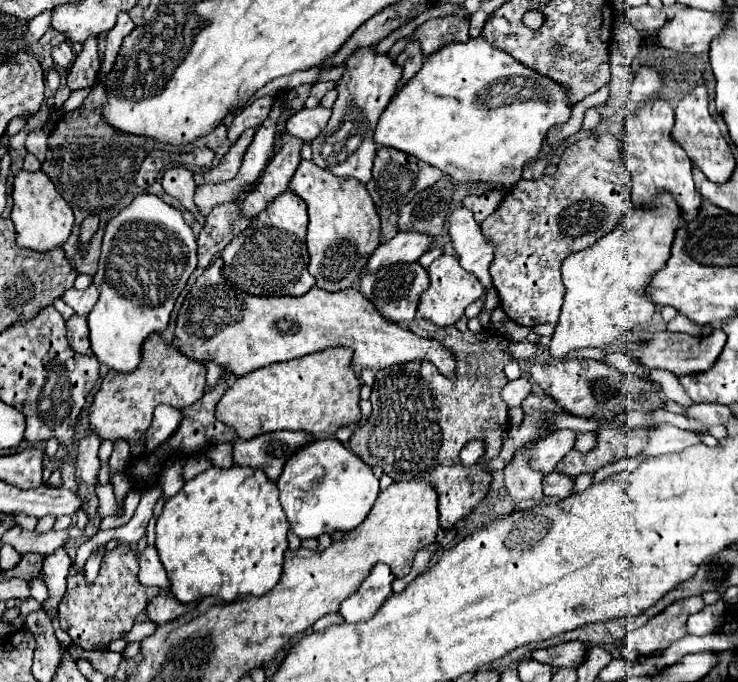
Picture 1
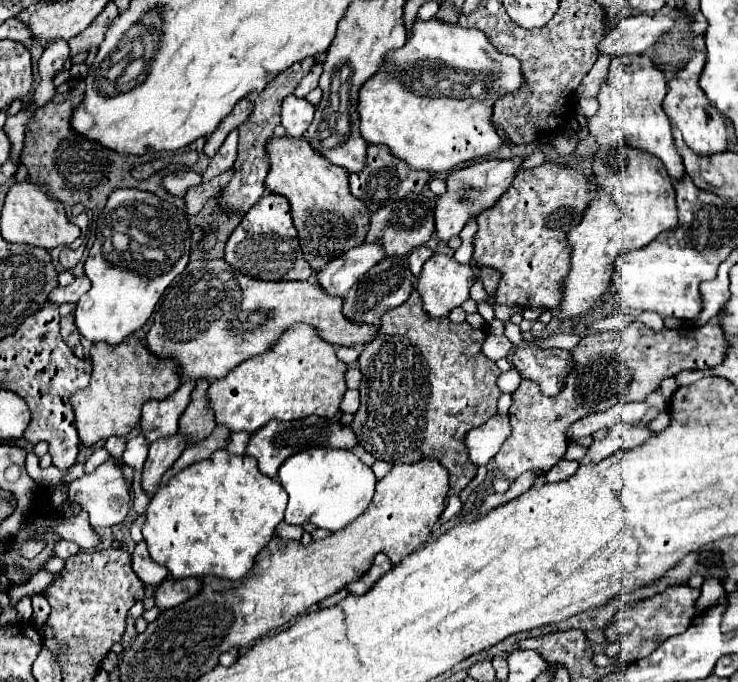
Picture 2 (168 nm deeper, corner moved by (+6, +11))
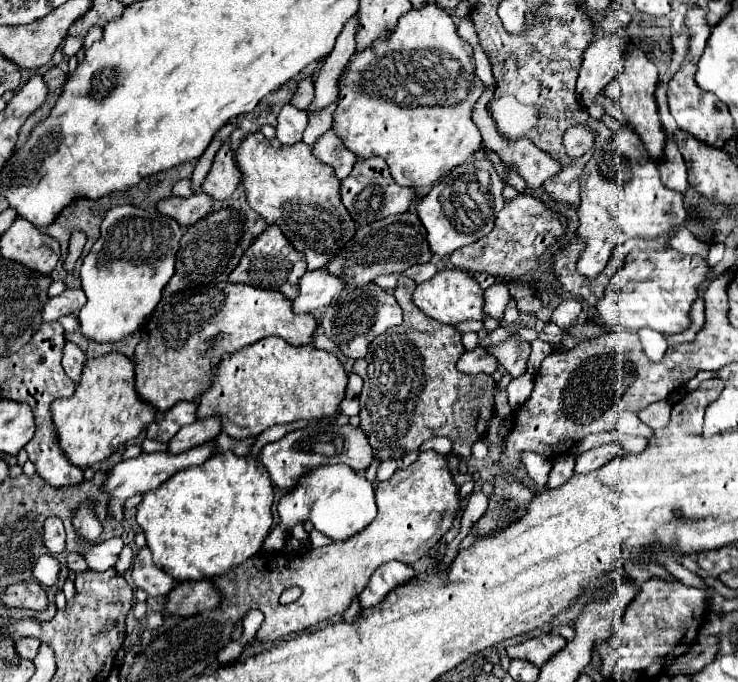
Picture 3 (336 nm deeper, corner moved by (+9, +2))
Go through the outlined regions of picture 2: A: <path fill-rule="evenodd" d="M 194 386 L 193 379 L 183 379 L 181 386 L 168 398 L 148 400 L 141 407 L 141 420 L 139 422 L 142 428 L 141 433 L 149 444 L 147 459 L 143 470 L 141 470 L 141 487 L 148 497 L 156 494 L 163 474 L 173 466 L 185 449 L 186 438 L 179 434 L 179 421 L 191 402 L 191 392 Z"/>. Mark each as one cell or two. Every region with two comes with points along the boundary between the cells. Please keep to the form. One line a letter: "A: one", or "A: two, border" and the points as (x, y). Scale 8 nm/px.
A: two, border (178, 433), (156, 439), (149, 444)

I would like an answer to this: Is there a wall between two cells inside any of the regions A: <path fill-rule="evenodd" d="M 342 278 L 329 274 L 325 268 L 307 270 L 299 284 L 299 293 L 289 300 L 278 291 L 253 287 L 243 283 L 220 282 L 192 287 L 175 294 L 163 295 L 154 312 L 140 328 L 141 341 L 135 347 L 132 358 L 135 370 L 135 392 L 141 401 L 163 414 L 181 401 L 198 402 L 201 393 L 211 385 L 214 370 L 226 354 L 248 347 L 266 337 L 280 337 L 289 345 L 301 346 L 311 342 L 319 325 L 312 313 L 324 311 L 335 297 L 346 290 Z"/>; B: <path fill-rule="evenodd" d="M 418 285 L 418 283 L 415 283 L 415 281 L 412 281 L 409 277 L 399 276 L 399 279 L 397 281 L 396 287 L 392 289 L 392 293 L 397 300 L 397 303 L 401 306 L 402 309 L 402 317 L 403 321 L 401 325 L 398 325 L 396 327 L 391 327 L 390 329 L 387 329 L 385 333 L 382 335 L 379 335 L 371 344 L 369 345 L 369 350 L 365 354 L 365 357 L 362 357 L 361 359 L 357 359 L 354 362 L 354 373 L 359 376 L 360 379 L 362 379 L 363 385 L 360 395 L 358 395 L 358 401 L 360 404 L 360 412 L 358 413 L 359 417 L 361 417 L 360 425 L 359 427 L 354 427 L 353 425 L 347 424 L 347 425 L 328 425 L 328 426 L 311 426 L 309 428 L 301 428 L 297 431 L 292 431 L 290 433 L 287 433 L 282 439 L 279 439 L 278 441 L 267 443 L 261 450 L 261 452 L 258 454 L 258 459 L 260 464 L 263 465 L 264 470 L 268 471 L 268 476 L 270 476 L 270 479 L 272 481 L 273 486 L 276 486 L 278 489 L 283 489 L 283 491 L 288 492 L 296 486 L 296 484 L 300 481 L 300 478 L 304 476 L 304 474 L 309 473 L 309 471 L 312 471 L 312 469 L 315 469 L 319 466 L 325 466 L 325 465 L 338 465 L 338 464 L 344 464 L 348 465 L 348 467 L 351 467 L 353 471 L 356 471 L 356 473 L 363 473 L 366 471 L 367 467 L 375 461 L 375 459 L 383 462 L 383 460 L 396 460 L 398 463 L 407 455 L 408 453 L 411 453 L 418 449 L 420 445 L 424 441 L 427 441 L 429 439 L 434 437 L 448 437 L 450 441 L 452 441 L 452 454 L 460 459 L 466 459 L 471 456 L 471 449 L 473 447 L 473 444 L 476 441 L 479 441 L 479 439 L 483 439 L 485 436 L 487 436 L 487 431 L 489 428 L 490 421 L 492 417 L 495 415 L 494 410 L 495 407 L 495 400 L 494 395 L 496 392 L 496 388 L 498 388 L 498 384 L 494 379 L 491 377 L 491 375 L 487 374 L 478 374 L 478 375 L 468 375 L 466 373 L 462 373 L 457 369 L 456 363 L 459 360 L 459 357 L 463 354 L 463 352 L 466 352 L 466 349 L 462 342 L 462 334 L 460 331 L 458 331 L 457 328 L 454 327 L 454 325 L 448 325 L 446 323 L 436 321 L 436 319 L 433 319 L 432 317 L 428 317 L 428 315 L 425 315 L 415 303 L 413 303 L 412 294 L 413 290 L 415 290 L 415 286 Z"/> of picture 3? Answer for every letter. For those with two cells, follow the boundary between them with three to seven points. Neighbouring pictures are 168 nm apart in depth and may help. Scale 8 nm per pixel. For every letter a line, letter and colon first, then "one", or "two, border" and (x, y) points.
A: two, border (292, 300), (291, 308), (296, 313), (311, 314)
B: two, border (359, 426), (366, 435), (371, 451), (376, 458)

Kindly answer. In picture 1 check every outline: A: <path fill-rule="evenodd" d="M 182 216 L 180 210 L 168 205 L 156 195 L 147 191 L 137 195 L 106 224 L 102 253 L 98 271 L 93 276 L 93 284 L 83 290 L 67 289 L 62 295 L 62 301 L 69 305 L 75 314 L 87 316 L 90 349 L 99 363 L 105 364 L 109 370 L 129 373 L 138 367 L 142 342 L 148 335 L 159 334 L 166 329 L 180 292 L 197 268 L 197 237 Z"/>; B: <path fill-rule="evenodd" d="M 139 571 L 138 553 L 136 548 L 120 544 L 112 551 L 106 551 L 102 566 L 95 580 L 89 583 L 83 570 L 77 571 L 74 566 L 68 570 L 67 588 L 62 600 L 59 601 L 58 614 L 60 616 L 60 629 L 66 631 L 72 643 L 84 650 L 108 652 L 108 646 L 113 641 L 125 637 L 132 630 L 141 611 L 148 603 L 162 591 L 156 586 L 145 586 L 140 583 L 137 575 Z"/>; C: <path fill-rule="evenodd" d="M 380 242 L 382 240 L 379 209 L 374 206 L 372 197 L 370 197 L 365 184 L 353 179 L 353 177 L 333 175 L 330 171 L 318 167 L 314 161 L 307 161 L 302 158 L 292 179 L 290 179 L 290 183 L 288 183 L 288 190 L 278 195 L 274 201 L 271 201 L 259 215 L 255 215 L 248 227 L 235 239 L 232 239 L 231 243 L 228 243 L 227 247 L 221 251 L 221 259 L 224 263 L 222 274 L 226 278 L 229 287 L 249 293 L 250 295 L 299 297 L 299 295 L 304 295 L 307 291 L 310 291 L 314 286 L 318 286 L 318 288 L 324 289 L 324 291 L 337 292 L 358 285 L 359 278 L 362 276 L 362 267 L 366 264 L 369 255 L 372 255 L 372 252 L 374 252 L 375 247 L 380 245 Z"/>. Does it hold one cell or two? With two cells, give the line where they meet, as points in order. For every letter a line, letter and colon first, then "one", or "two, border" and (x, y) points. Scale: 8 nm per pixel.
A: two, border (93, 284), (97, 289), (98, 298), (87, 316)
B: one
C: two, border (288, 190), (296, 194), (306, 208), (305, 244), (308, 256), (307, 268), (316, 285)

